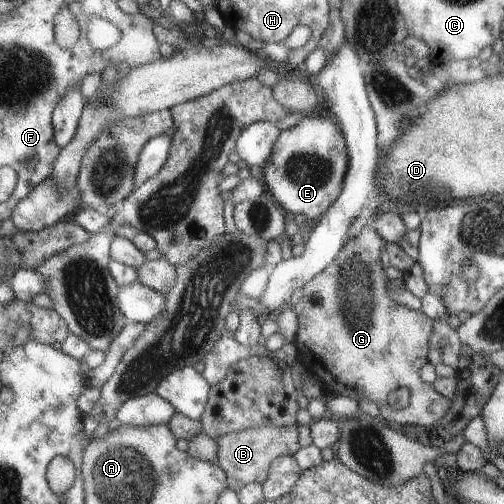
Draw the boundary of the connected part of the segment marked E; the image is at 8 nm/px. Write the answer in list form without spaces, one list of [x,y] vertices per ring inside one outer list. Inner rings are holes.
[[[316,112],[307,114],[297,125],[282,132],[280,140],[275,144],[270,162],[263,167],[265,181],[273,192],[275,199],[287,212],[305,214],[311,220],[321,219],[323,214],[333,206],[342,194],[343,184],[349,171],[349,152],[344,131],[335,120],[320,116]]]

